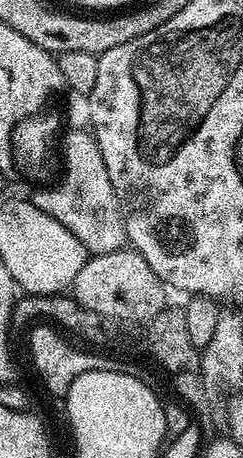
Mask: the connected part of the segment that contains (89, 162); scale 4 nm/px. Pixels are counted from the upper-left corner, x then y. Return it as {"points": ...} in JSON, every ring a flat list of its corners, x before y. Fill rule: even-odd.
{"points":[[76,128,73,132,66,132,62,136,64,177,53,188,44,186,39,189,41,192,31,193,31,202,38,206,38,210,50,214,50,218,58,218,58,222,62,222,62,226,66,226,66,230,70,230,91,255,117,252,128,244,128,235,106,162,102,162,102,150,98,150,98,142,91,131]]}

